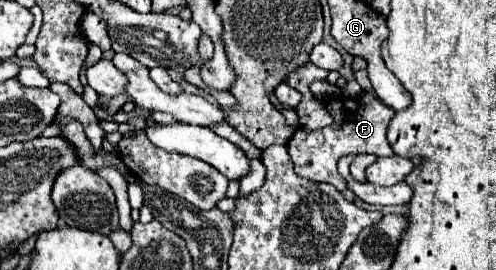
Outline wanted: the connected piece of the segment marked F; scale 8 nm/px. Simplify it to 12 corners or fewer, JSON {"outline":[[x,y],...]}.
{"outline":[[377,97],[325,101],[335,123],[298,128],[287,144],[295,173],[347,181],[349,153],[393,155],[385,137],[395,111]]}

